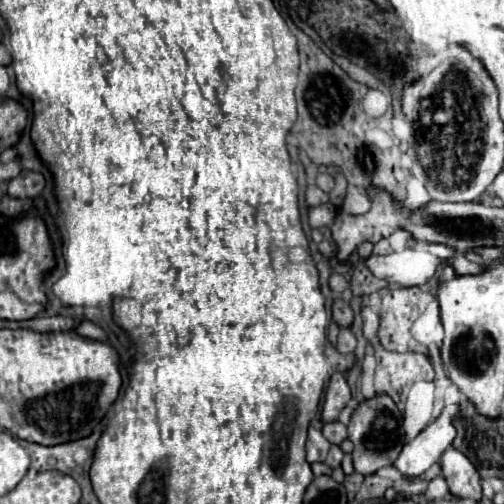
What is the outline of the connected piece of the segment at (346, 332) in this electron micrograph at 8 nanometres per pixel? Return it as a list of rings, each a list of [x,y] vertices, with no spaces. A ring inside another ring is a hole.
[[[340,329],[336,349],[340,353],[352,353],[356,349],[356,337],[354,337],[354,333],[350,329]]]

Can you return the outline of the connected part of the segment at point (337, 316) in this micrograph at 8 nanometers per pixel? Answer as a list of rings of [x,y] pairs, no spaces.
[[[334,299],[334,303],[332,303],[332,321],[336,321],[340,327],[350,327],[350,323],[352,323],[352,309],[350,309],[348,301]]]

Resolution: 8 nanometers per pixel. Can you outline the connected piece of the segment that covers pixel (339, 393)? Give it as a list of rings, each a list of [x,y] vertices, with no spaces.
[[[334,373],[330,379],[330,385],[324,395],[324,405],[322,405],[322,421],[332,423],[338,421],[340,411],[348,405],[352,398],[351,389],[348,385],[345,375]]]

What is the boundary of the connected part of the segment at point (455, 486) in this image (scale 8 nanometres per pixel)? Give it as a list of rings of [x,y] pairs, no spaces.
[[[450,447],[442,455],[440,465],[442,465],[442,475],[448,483],[448,489],[456,499],[472,499],[472,501],[480,503],[480,499],[482,499],[480,475],[464,453]]]

